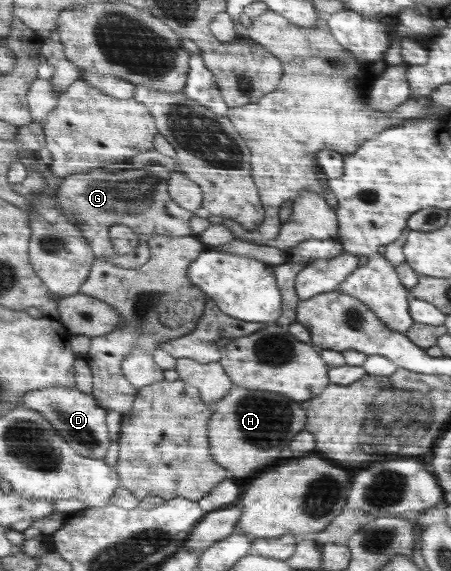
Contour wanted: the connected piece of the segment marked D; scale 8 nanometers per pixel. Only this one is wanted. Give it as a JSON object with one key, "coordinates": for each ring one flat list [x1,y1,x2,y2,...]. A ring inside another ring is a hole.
{"coordinates":[[52,385,26,391,22,399,20,405,37,410,48,422,51,422,57,433,65,438,77,453,83,457,104,459,111,440,106,422,108,410,98,404,94,395,85,394,77,390,75,386]]}

